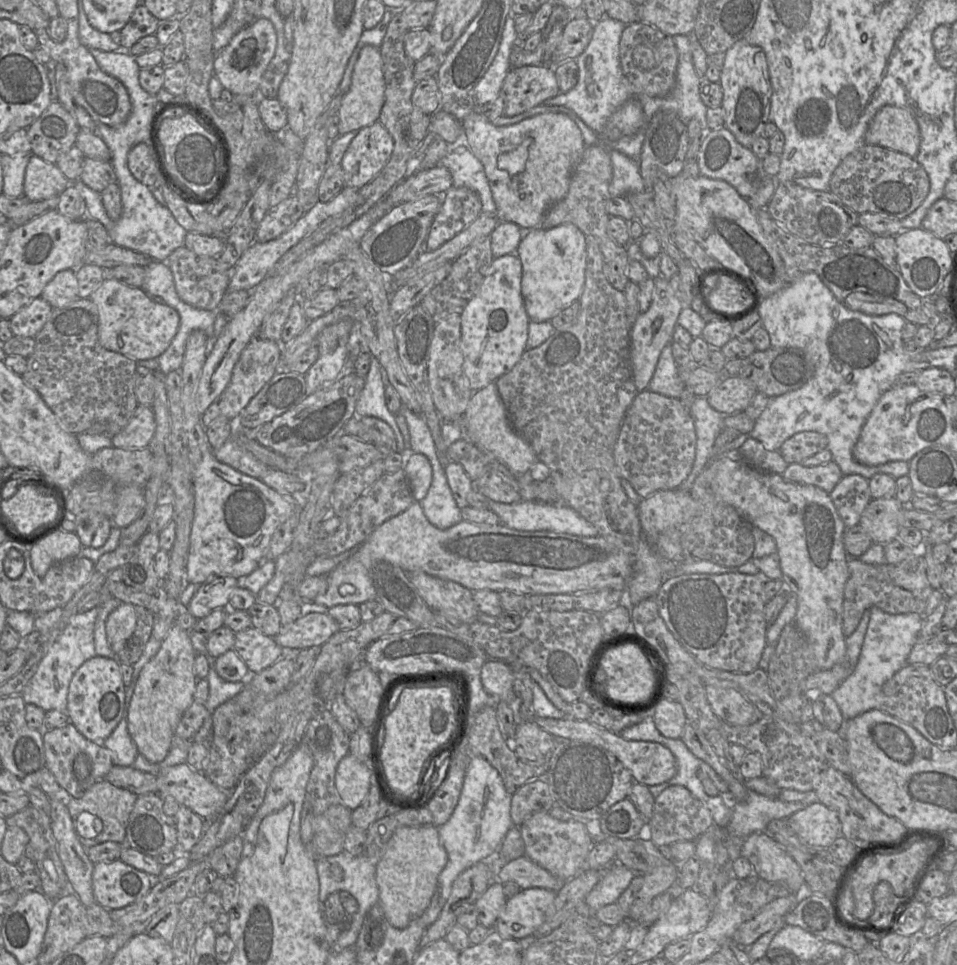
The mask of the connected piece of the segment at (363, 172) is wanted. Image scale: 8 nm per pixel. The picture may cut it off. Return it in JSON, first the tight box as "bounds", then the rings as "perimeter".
{"bounds":[341,121,394,189],"perimeter":[[[380,121],[360,129],[341,161],[345,187],[360,189],[371,182],[386,166],[393,149],[394,140]]]}

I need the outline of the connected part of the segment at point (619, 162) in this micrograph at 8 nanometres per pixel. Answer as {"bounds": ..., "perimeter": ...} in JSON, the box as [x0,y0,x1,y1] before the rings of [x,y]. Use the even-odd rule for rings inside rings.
{"bounds":[608,150,646,197],"perimeter":[[[617,150],[608,151],[612,163],[612,180],[609,193],[613,197],[626,197],[629,193],[646,192],[638,161]]]}

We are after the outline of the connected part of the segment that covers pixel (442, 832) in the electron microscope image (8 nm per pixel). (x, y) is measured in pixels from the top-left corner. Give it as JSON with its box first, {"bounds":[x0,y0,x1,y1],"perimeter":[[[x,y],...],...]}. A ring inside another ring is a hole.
{"bounds":[421,754,513,928],"perimeter":[[[471,754],[458,803],[449,820],[437,827],[448,860],[439,874],[431,902],[421,916],[425,928],[439,917],[454,880],[467,868],[477,862],[488,861],[497,854],[504,837],[513,826],[510,816],[511,797],[512,794],[506,791],[498,771],[482,756]]]}

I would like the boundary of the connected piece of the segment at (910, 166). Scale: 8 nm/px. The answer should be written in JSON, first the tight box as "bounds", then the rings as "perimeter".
{"bounds":[829,144,929,220],"perimeter":[[[869,144],[847,155],[834,170],[829,184],[829,191],[857,214],[871,212],[897,220],[914,212],[926,198],[929,188],[929,177],[915,158]]]}

